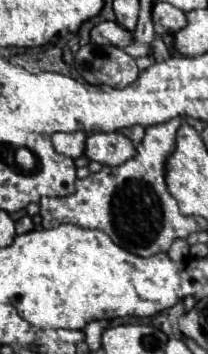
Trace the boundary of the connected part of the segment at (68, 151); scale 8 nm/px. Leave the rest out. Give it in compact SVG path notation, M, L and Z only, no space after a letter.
M76 131L76 133L56 133L52 135L52 143L58 153L68 155L72 159L78 159L84 155L86 149L86 131Z

